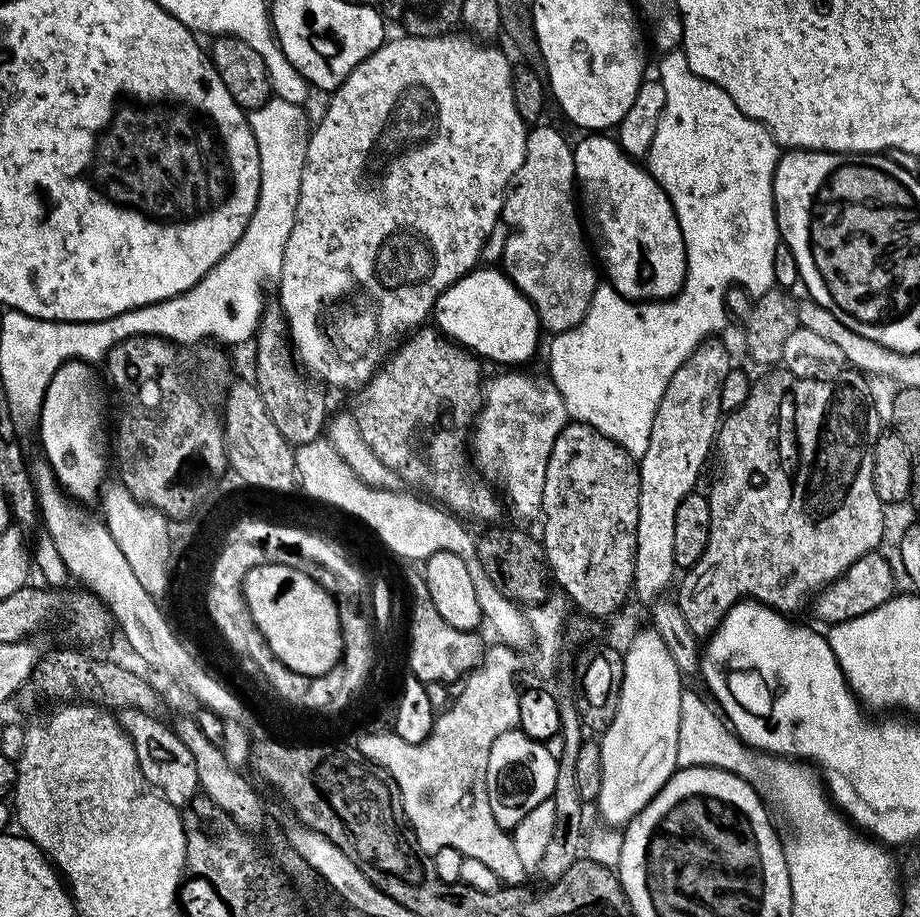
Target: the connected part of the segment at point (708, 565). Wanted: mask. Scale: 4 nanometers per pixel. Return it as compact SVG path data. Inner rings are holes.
M768 370L760 381L753 383L748 389L748 397L736 411L729 411L723 417L720 430L716 434L714 452L720 455L720 477L712 484L712 489L707 489L706 495L710 502L710 538L702 558L692 568L683 573L684 581L680 589L674 592L676 605L680 607L682 618L697 638L707 638L716 631L722 618L735 604L748 601L757 604L766 604L778 612L793 614L804 603L811 601L821 588L833 584L842 573L850 570L858 558L868 552L877 551L881 547L883 537L883 510L878 494L874 490L874 454L872 447L882 431L880 416L872 412L872 404L868 396L852 380L837 378L831 380L811 380L798 378L787 370ZM756 472L761 480L756 484Z

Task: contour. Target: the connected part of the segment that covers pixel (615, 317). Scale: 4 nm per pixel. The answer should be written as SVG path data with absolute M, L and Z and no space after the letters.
M673 50L663 53L659 57L660 72L658 78L666 90L666 106L662 106L662 118L658 118L658 130L654 134L654 142L650 142L650 150L646 157L646 167L658 186L670 198L674 206L674 214L678 218L678 226L682 230L682 242L686 246L686 278L680 287L680 293L670 297L668 300L649 300L647 302L637 302L628 300L625 296L620 296L618 290L614 290L612 285L604 282L594 290L594 296L590 299L589 309L585 312L580 324L573 329L560 332L551 337L552 345L548 348L548 372L547 379L551 380L552 385L562 394L562 402L566 402L566 410L569 417L577 424L588 424L594 430L606 434L622 450L626 450L634 458L639 458L646 454L646 446L650 442L650 426L654 426L654 414L658 410L658 402L662 402L662 394L666 394L666 386L670 378L679 370L685 362L692 357L694 350L705 343L715 332L720 332L724 328L724 323L728 320L728 312L724 309L724 295L728 292L731 284L737 284L740 288L745 288L752 298L765 296L766 293L773 291L776 279L774 278L774 250L781 244L780 231L776 221L776 207L774 206L774 174L776 173L776 163L780 161L782 149L776 140L768 132L764 125L757 120L751 120L738 106L734 106L734 98L726 94L714 82L706 78L698 78L688 68L688 59L682 50Z

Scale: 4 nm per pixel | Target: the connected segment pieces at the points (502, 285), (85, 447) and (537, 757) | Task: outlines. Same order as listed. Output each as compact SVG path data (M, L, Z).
M477 266L436 298L434 324L449 340L467 348L473 356L493 360L500 366L524 366L536 352L542 327L535 306L520 292L507 273L496 266Z
M83 360L66 361L54 378L50 378L38 417L43 459L52 468L61 488L77 502L101 495L108 464L110 468L110 436L104 433L104 416L100 413L104 400L100 397L100 380L92 368L95 367Z
M521 730L503 732L498 734L498 738L494 738L494 746L490 746L490 758L486 762L484 789L490 798L490 810L494 810L494 818L498 822L498 826L502 826L506 830L516 828L518 822L522 822L522 818L526 818L526 814L530 814L530 810L534 810L534 806L539 806L541 802L552 798L558 764L553 750L551 752L548 747L547 743L530 738Z

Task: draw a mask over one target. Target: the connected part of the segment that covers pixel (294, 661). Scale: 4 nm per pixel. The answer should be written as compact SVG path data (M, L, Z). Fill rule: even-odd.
M279 562L254 566L244 580L244 602L270 651L292 671L324 678L345 655L343 630L337 601L301 567Z

